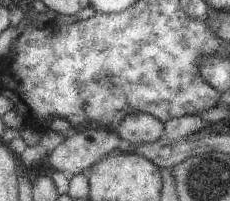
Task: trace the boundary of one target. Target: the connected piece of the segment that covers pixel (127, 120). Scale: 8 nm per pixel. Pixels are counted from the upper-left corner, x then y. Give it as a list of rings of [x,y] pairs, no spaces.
[[[130,113],[122,117],[113,130],[120,138],[138,144],[154,142],[163,135],[163,122],[146,113]]]

